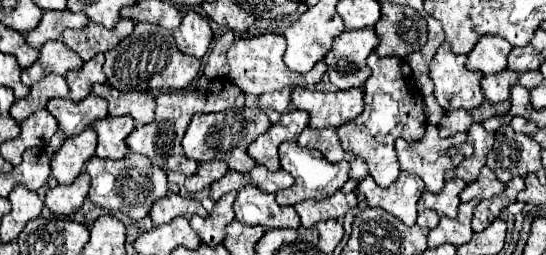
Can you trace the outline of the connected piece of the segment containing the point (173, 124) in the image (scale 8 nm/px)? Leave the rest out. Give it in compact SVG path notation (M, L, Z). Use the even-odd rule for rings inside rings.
M226 78L212 80L210 82L210 92L208 90L180 90L180 92L160 92L156 96L158 108L156 108L156 120L138 126L136 130L130 132L126 138L126 144L132 152L138 152L146 158L152 160L152 164L160 166L164 172L182 172L186 176L192 176L198 168L198 162L188 160L182 150L182 136L186 132L186 126L190 122L190 116L196 112L224 112L228 108L242 108L244 106L244 94Z

